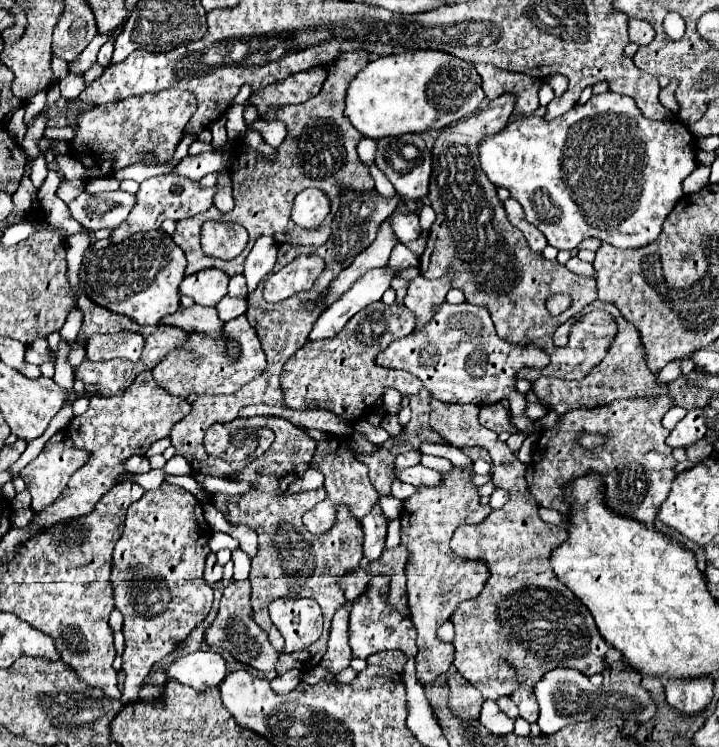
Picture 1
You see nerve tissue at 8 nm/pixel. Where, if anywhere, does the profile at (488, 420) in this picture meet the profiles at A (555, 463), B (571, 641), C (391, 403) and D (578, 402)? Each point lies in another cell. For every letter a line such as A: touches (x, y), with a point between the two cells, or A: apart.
A: apart
B: touches (483, 424)
C: apart
D: apart

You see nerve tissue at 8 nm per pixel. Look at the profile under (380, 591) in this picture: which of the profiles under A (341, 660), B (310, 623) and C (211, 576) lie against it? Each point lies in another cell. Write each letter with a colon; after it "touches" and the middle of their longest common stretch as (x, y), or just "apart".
A: touches (349, 633)
B: apart
C: apart

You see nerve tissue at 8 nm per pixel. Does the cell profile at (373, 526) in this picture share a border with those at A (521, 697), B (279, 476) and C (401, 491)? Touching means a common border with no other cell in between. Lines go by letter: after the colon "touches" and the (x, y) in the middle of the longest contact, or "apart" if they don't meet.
A: apart
B: touches (363, 540)
C: apart

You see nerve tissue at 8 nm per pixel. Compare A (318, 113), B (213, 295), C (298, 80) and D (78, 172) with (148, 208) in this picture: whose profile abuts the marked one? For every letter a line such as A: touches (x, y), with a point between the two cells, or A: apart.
A: touches (195, 214)
B: apart
C: apart
D: apart

